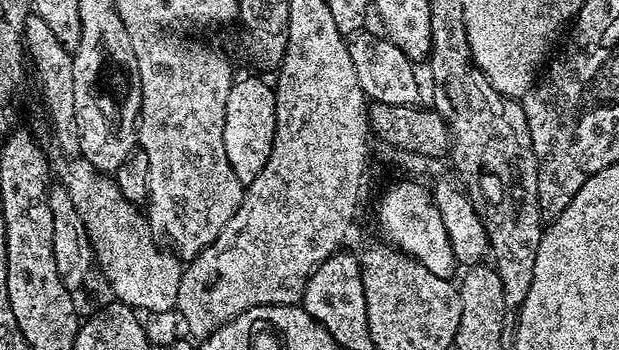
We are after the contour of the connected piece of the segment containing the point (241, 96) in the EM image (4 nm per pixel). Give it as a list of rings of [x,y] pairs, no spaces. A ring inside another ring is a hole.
[[[238,78],[231,85],[231,93],[227,97],[227,117],[223,117],[223,146],[227,148],[227,161],[231,161],[231,169],[239,181],[248,185],[263,173],[267,165],[267,157],[271,157],[271,145],[275,141],[275,109],[277,108],[277,92],[261,79]]]

